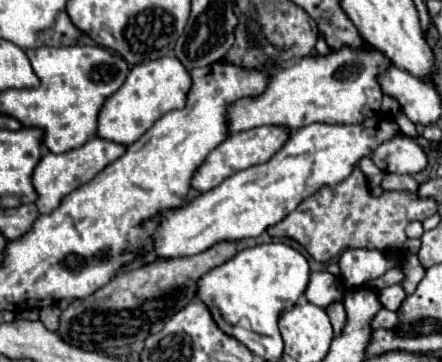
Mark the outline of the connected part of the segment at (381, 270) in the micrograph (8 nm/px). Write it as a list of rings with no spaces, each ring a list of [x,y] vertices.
[[[351,248],[345,250],[339,258],[341,280],[347,288],[357,288],[367,284],[369,280],[379,278],[397,262],[389,258],[387,252],[381,250],[367,250],[367,248]]]

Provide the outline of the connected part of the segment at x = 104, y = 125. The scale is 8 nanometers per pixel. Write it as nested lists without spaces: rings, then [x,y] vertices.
[[[163,56],[145,64],[137,64],[131,68],[125,84],[103,104],[99,112],[99,130],[97,136],[119,142],[119,144],[133,144],[139,140],[161,116],[171,110],[179,110],[185,106],[187,92],[191,88],[191,76],[179,58]]]

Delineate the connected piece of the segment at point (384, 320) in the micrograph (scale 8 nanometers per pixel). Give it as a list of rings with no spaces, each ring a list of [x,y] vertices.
[[[381,308],[379,314],[375,314],[375,318],[371,320],[371,328],[389,328],[389,330],[393,330],[393,328],[397,328],[397,324],[399,324],[397,314],[387,310],[387,308]]]

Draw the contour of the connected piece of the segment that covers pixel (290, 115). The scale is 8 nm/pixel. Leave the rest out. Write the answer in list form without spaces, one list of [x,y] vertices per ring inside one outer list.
[[[369,44],[357,50],[341,46],[339,50],[329,50],[325,56],[303,56],[287,68],[275,70],[265,94],[235,102],[229,108],[229,128],[231,132],[241,132],[265,124],[283,124],[291,130],[313,122],[359,124],[365,118],[379,114],[383,90],[377,82],[377,74],[389,70],[391,66],[391,60]]]

